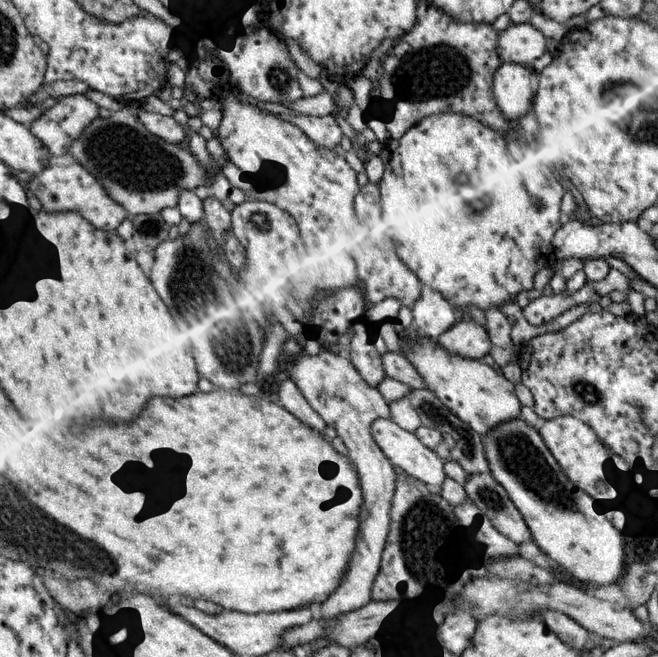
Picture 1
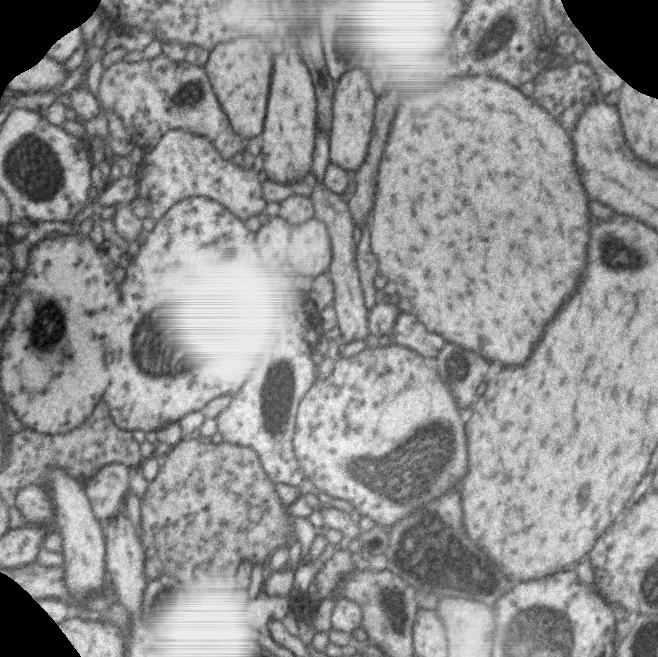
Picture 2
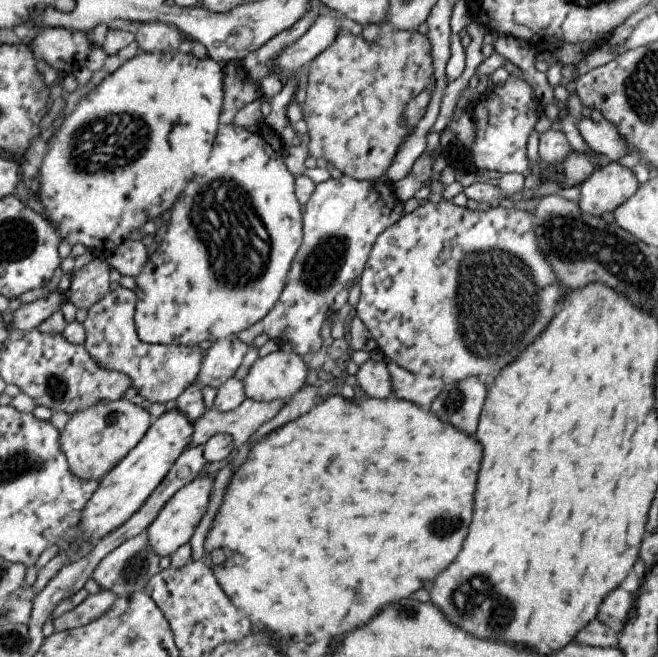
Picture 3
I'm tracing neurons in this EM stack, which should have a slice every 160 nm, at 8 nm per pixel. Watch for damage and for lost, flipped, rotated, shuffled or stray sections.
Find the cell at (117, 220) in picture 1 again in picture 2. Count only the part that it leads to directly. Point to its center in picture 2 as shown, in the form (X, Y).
(470, 625)

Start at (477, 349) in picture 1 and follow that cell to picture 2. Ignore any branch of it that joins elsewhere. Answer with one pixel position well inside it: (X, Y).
(309, 254)

